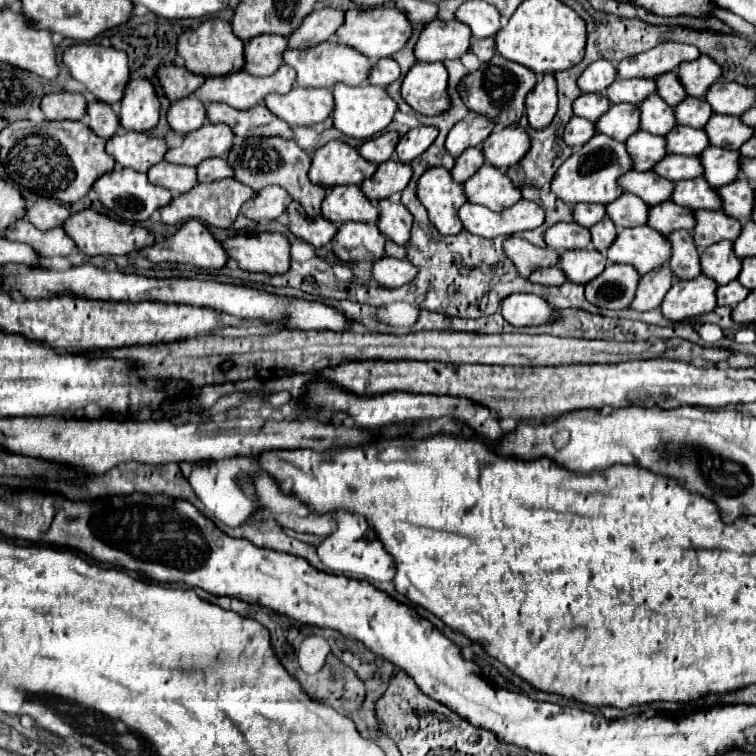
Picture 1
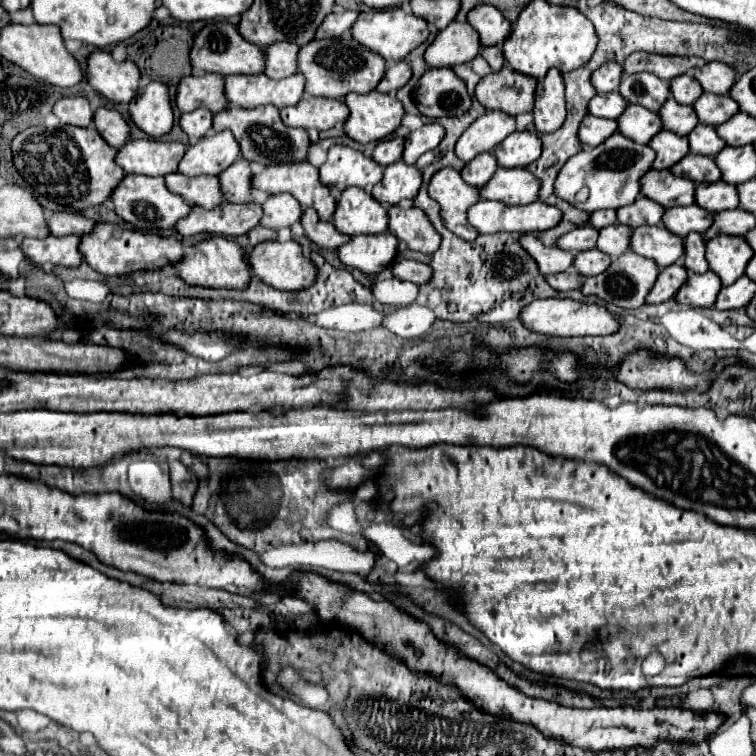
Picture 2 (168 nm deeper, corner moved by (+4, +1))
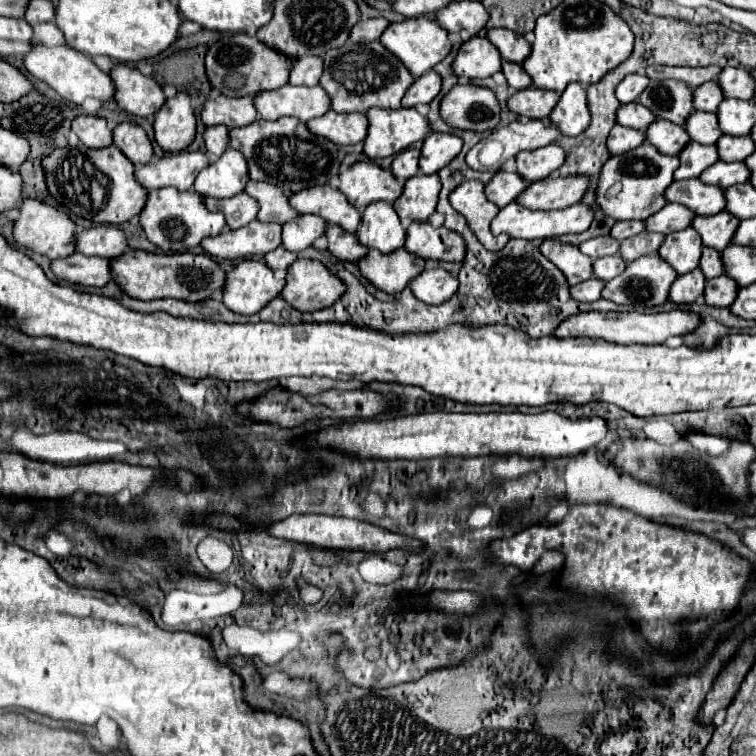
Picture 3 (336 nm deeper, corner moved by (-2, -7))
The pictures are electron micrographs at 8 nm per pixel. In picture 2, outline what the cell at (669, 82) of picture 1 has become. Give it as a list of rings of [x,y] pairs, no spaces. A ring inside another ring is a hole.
[[[688,72],[684,76],[678,76],[676,80],[670,82],[670,88],[672,88],[672,98],[680,104],[694,104],[698,96],[702,96],[702,86],[698,80],[694,80],[694,76]]]

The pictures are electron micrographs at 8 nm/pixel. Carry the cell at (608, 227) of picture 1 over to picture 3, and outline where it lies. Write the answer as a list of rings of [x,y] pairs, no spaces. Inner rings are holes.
[[[640,232],[638,236],[632,236],[632,238],[626,238],[622,244],[620,244],[620,256],[626,260],[626,262],[632,262],[640,256],[646,256],[646,254],[656,254],[660,244],[662,244],[664,236],[662,234],[648,234],[648,232]]]

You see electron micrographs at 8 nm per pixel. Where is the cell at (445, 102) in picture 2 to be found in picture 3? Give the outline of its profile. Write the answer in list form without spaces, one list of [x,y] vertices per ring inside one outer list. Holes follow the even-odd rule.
[[[456,84],[440,100],[442,120],[460,130],[496,130],[500,104],[492,90],[474,84]]]

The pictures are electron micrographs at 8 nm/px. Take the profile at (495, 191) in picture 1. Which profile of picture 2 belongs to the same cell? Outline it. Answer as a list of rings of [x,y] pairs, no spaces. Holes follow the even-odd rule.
[[[498,168],[496,176],[480,188],[486,200],[504,200],[504,204],[530,204],[538,200],[540,180],[526,168]]]

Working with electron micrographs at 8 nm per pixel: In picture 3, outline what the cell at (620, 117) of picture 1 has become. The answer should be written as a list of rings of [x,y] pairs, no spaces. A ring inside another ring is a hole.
[[[654,120],[654,124],[650,124],[650,128],[646,128],[644,132],[646,142],[668,156],[676,156],[690,140],[686,130],[678,128],[676,124],[670,124],[670,120]]]

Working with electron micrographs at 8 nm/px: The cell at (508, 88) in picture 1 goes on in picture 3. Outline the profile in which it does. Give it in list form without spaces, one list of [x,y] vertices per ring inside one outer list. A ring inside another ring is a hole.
[[[528,88],[528,90],[518,90],[514,92],[508,100],[506,106],[510,112],[522,116],[522,118],[546,118],[552,108],[558,102],[558,94],[550,90],[540,90],[540,88]]]

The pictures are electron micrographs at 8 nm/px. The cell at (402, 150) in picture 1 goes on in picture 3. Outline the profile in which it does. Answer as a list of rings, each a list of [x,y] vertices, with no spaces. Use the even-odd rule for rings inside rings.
[[[434,132],[430,134],[420,150],[420,172],[434,174],[444,168],[462,150],[462,140],[454,134]]]

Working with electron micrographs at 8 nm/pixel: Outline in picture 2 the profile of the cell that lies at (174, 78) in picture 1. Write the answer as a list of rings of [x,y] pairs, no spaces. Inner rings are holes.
[[[202,74],[186,76],[178,86],[176,104],[182,112],[192,112],[196,108],[208,108],[214,114],[228,108],[228,98],[224,94],[224,76]]]

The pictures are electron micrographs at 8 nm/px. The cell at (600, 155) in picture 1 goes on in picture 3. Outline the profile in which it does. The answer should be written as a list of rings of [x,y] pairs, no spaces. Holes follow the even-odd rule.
[[[648,142],[640,144],[630,152],[610,156],[610,160],[606,160],[606,166],[602,166],[602,172],[598,176],[596,202],[600,210],[606,216],[612,216],[614,220],[646,220],[666,204],[664,190],[674,180],[672,174],[676,168],[678,168],[676,156],[660,154]],[[614,184],[618,184],[618,190],[612,190]]]

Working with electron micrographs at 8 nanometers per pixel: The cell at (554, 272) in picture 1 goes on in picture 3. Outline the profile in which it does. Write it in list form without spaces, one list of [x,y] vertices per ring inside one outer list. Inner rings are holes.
[[[590,278],[590,280],[582,282],[582,284],[570,286],[570,296],[574,296],[574,300],[580,300],[580,302],[594,302],[594,300],[600,298],[602,288],[604,288],[602,280]]]

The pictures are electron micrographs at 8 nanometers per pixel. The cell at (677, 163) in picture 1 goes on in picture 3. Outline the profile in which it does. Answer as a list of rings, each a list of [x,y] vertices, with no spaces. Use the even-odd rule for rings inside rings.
[[[718,160],[718,164],[712,164],[712,168],[702,172],[702,176],[698,176],[698,178],[704,184],[714,184],[714,186],[720,186],[720,188],[728,188],[728,186],[746,182],[748,176],[750,176],[750,172],[742,162],[720,162]]]

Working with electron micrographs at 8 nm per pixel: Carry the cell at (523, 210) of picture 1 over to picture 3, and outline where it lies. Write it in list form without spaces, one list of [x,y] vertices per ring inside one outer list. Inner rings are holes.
[[[508,204],[506,208],[500,208],[498,216],[492,220],[490,230],[494,232],[494,236],[506,232],[510,238],[526,238],[526,240],[534,240],[534,238],[556,238],[562,234],[580,234],[584,230],[588,230],[588,226],[592,224],[594,212],[584,206],[584,204],[574,204],[568,206],[564,210],[550,210],[550,212],[540,212],[540,210],[528,210],[522,208],[520,204]]]

